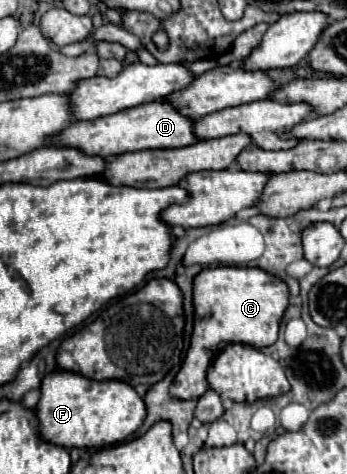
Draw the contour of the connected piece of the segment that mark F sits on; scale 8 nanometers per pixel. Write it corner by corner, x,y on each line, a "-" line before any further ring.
56,370
42,380
40,402
36,414
40,420
40,434
46,442
64,448
102,448
124,442
132,436
146,418
146,404
138,392
118,380
90,380
76,372

